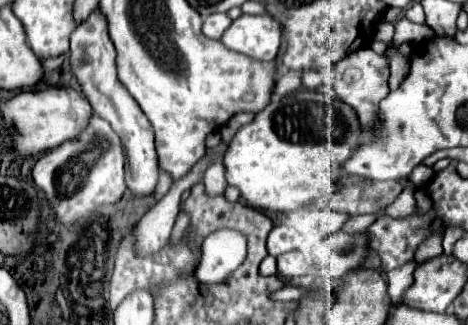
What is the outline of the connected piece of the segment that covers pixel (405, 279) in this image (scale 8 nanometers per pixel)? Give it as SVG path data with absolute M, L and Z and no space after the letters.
M415 261L406 263L402 267L396 268L388 272L388 295L392 302L396 302L396 306L403 304L403 294L413 283L413 273L416 268Z

